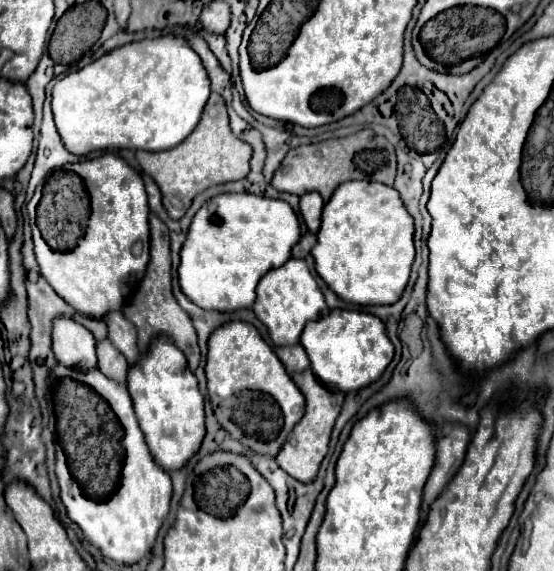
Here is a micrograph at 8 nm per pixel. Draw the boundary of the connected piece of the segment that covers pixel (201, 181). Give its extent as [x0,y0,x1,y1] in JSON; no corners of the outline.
[137,93,253,219]

